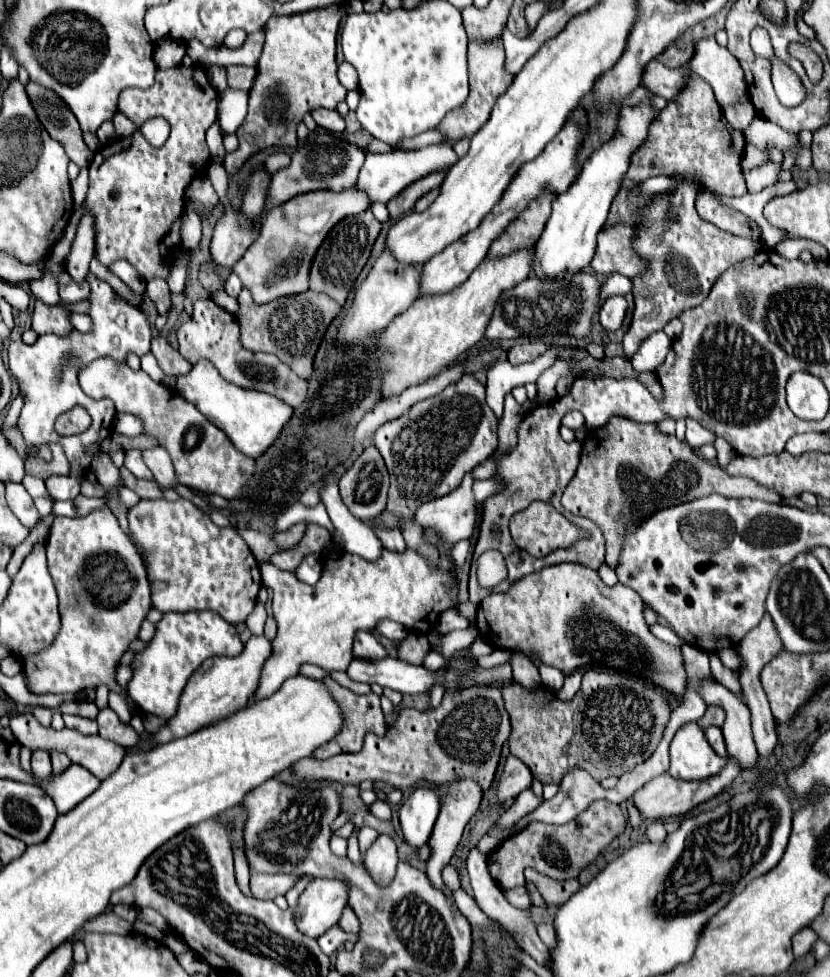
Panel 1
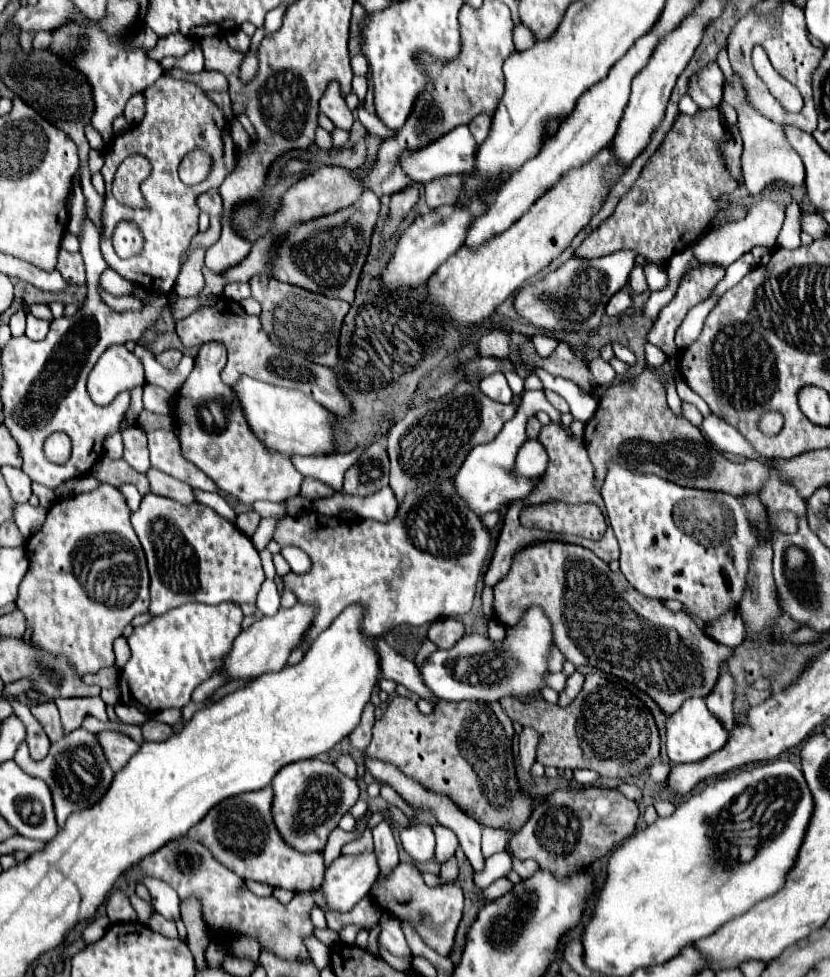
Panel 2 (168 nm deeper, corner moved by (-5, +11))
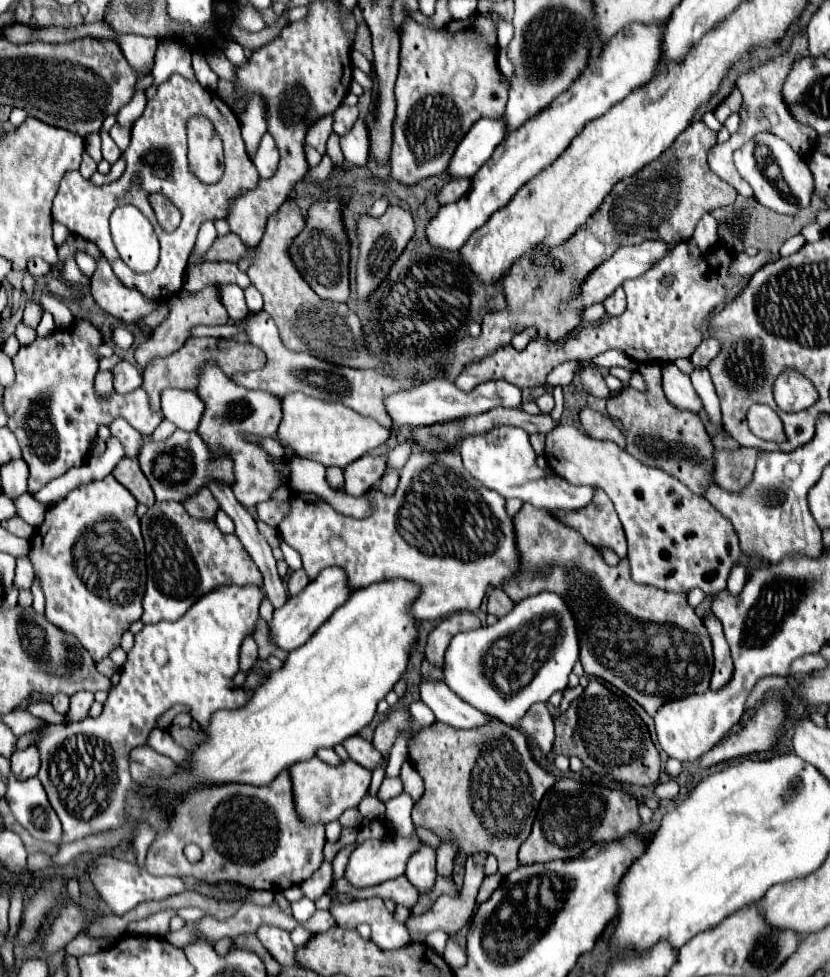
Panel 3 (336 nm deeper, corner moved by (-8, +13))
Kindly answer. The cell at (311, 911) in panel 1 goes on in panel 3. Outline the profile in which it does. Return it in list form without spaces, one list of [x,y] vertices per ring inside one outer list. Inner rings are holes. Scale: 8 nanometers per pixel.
[[[384,838],[366,840],[352,852],[344,878],[354,888],[368,888],[392,880],[406,870],[410,854],[420,844],[420,838]]]

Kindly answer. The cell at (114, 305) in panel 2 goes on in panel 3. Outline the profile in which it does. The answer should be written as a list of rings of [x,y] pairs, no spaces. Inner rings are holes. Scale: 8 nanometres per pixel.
[[[78,252],[78,254],[76,254],[76,264],[80,266],[80,270],[84,270],[84,274],[88,274],[88,278],[92,278],[92,274],[94,274],[94,270],[96,270],[96,262],[92,260],[90,254]]]

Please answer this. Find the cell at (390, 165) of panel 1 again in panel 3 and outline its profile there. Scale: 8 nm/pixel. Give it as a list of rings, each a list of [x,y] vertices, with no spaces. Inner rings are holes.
[[[478,120],[460,140],[460,146],[456,146],[446,174],[452,178],[472,178],[504,138],[506,132],[502,120]]]

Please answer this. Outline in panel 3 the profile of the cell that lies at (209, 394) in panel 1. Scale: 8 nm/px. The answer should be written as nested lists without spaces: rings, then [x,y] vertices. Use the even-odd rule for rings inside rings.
[[[300,392],[286,394],[282,402],[282,422],[278,426],[278,438],[288,444],[294,454],[310,460],[318,460],[324,466],[344,468],[350,462],[364,456],[368,450],[384,444],[390,430],[380,426],[376,420],[356,414],[354,410],[342,406],[340,402],[326,402]]]

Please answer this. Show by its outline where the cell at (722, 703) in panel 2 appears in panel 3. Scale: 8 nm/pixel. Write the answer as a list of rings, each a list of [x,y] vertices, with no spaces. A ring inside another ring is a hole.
[[[706,616],[704,624],[710,632],[712,644],[714,644],[714,674],[712,674],[712,682],[710,682],[710,690],[722,690],[730,680],[732,680],[732,656],[730,656],[730,646],[724,638],[722,632],[722,624],[716,616]]]

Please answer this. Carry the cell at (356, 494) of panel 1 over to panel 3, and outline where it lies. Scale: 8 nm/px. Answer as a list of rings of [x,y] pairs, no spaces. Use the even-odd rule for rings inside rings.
[[[364,454],[356,462],[352,462],[344,468],[344,478],[346,478],[344,490],[352,496],[360,496],[368,488],[372,488],[380,482],[384,470],[386,470],[384,456]]]

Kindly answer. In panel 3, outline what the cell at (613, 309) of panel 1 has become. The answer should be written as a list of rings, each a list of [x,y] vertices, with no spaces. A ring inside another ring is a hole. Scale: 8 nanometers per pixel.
[[[616,288],[616,292],[604,300],[604,308],[610,316],[620,316],[626,308],[626,296],[624,296],[624,288]]]

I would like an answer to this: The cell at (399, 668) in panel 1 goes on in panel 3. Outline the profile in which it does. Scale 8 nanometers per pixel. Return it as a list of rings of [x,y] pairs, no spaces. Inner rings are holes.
[[[540,592],[518,602],[512,612],[500,618],[494,626],[456,634],[444,654],[444,684],[464,702],[470,702],[480,712],[500,718],[508,726],[516,726],[526,710],[568,686],[572,666],[578,662],[578,636],[574,618],[560,596]],[[554,618],[558,630],[554,636],[538,630],[540,622]]]

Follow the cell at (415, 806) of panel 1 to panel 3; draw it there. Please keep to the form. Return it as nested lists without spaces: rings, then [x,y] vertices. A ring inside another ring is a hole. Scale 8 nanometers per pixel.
[[[420,842],[420,848],[408,860],[406,876],[418,888],[418,892],[426,892],[426,890],[430,890],[434,886],[434,878],[436,878],[436,852],[434,852],[434,848],[430,844]]]

